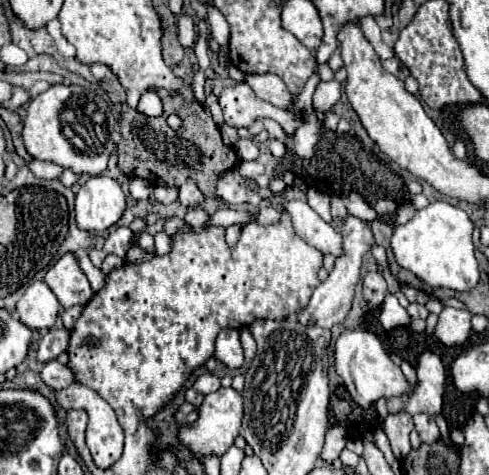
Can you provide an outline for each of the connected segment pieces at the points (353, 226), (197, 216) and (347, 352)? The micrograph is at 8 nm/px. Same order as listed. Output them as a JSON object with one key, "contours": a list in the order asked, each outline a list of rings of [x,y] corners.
{"contours":[[[[349,215],[345,219],[345,223],[341,223],[339,233],[343,235],[343,255],[337,257],[335,261],[335,269],[329,273],[327,281],[323,281],[311,295],[311,301],[307,303],[307,307],[299,313],[299,323],[301,325],[319,325],[319,327],[333,327],[337,323],[343,323],[343,319],[347,317],[349,309],[351,309],[351,301],[353,301],[353,291],[355,285],[359,281],[359,271],[361,271],[361,261],[363,255],[367,251],[371,251],[371,247],[375,245],[373,239],[373,231],[371,225],[359,217]]],[[[195,207],[195,209],[191,209],[191,211],[187,211],[187,223],[191,225],[191,227],[205,227],[207,225],[207,221],[209,221],[209,213],[207,211],[203,211],[201,207]]],[[[345,329],[341,337],[335,341],[335,371],[343,377],[343,383],[351,395],[351,399],[359,407],[369,407],[377,399],[391,399],[391,397],[403,397],[405,393],[413,393],[415,385],[407,383],[405,375],[401,373],[399,365],[395,365],[387,351],[383,349],[381,341],[365,331],[365,329]]]]}

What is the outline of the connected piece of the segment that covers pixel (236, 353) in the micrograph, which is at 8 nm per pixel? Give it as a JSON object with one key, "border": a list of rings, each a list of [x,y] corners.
{"border":[[[225,329],[215,341],[215,359],[219,359],[229,369],[239,369],[243,365],[243,347],[237,329]]]}

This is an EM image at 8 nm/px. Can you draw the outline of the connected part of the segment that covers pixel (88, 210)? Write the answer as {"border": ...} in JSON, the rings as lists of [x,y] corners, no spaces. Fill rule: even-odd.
{"border":[[[105,175],[87,179],[77,191],[75,213],[79,229],[103,233],[115,225],[125,211],[125,193],[121,185]]]}

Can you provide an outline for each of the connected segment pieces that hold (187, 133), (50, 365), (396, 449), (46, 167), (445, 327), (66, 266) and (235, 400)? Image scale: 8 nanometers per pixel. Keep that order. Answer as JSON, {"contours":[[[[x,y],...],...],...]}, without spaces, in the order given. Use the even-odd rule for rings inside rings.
{"contours":[[[[185,85],[185,95],[183,97],[173,97],[173,99],[177,99],[177,101],[173,101],[173,99],[169,99],[171,95],[169,95],[169,91],[165,91],[165,89],[155,89],[155,93],[161,97],[161,101],[163,101],[163,115],[161,117],[145,117],[145,115],[141,115],[139,111],[135,111],[135,109],[129,109],[127,105],[123,105],[123,111],[121,111],[121,119],[119,119],[119,127],[121,127],[121,141],[117,143],[117,149],[119,149],[119,167],[121,167],[121,171],[129,177],[141,177],[141,179],[145,179],[145,181],[149,181],[151,185],[153,185],[153,179],[155,179],[155,185],[169,185],[169,187],[179,187],[187,177],[193,177],[193,179],[197,179],[197,185],[199,185],[199,189],[201,189],[201,193],[205,195],[205,197],[215,197],[215,199],[219,199],[217,195],[215,195],[215,187],[217,187],[217,179],[225,173],[225,171],[231,171],[231,169],[235,169],[237,165],[239,165],[239,155],[237,153],[233,153],[233,151],[229,151],[229,147],[223,143],[223,139],[221,139],[221,133],[219,133],[219,127],[215,125],[215,121],[211,119],[211,115],[203,109],[203,105],[199,105],[195,99],[193,99],[193,93],[191,93],[191,87],[189,85]],[[171,109],[175,109],[175,115],[179,115],[179,119],[183,121],[183,125],[181,125],[181,129],[179,131],[173,131],[169,125],[167,125],[167,117],[171,115]]],[[[57,359],[47,361],[47,363],[43,365],[41,377],[43,377],[43,381],[45,381],[51,389],[57,389],[57,391],[69,387],[69,385],[75,381],[75,379],[73,379],[73,371],[71,371],[67,365],[59,363]]],[[[399,411],[399,413],[393,413],[385,419],[383,423],[383,429],[389,437],[389,443],[393,447],[393,455],[397,459],[403,459],[409,451],[411,451],[411,445],[409,445],[409,433],[413,429],[413,419],[407,411]]],[[[31,161],[27,163],[27,167],[33,171],[33,175],[37,175],[39,179],[59,179],[63,175],[63,167],[55,165],[55,163],[43,163],[43,161]]],[[[445,307],[439,313],[439,321],[433,329],[433,335],[447,347],[463,345],[471,333],[471,313],[467,309]]],[[[65,253],[45,275],[45,283],[51,287],[51,291],[57,295],[59,303],[69,309],[73,305],[85,305],[93,291],[89,287],[89,281],[85,273],[79,267],[79,261],[73,253]]],[[[221,387],[215,393],[205,395],[203,403],[199,405],[197,421],[181,425],[177,431],[177,439],[195,459],[203,459],[207,455],[221,457],[233,445],[235,437],[239,435],[241,417],[243,417],[243,397],[231,387],[229,389]]]]}

